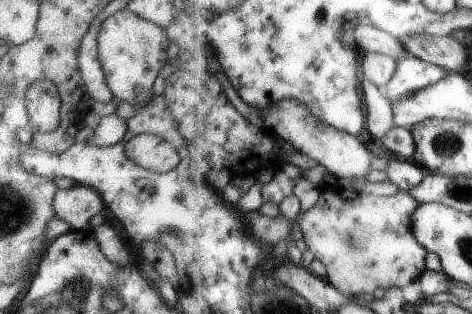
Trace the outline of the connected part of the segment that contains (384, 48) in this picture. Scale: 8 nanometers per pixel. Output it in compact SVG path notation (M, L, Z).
M358 25L357 40L359 40L359 48L363 48L364 54L366 53L379 53L387 54L399 60L411 58L412 54L405 48L404 39L393 36L381 28L376 28L372 25Z

